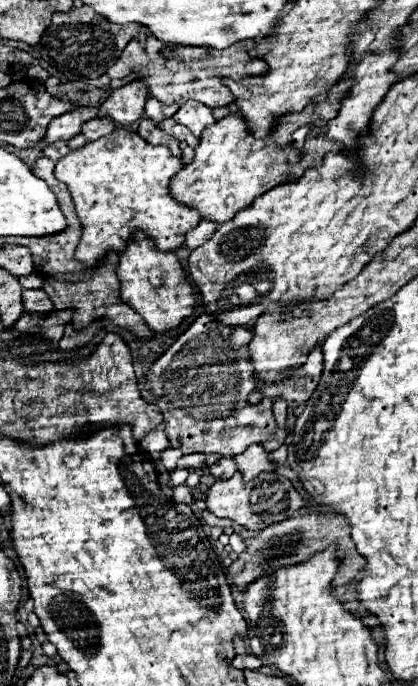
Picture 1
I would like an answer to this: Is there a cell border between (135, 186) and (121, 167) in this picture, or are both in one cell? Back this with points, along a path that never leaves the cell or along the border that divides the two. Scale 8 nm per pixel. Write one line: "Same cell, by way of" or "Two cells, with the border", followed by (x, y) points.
Same cell, by way of (138, 179)

